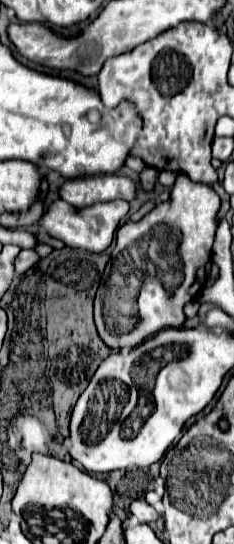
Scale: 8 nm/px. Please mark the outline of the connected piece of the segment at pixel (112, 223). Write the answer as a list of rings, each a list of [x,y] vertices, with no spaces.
[[[53,199],[47,205],[41,219],[37,221],[37,225],[45,229],[51,237],[65,241],[69,247],[79,247],[91,253],[103,253],[111,245],[115,231],[125,219],[127,211],[129,211],[129,203],[123,199],[115,199],[109,203],[99,203],[99,205],[83,207],[83,209],[75,209],[73,205],[67,205],[63,199]]]

